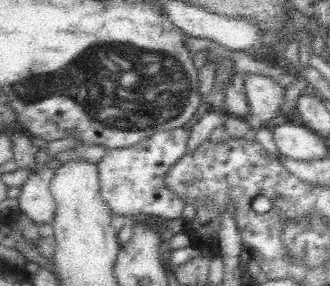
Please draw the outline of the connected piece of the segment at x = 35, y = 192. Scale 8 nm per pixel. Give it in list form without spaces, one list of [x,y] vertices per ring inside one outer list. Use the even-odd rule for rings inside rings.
[[[43,166],[34,171],[20,186],[21,194],[17,198],[19,212],[40,225],[51,223],[56,212],[56,201],[50,192],[50,180],[56,174],[55,168]]]

